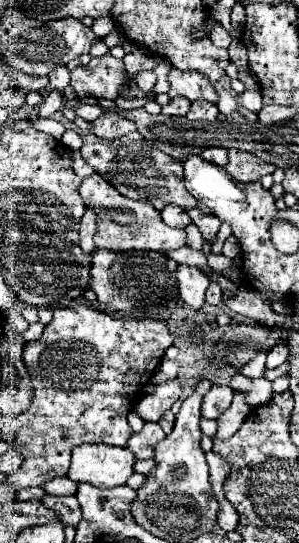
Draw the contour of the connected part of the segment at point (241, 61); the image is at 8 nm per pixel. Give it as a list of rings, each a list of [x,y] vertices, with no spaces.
[[[234,39],[228,48],[230,60],[238,67],[248,65],[248,53],[244,44]]]

